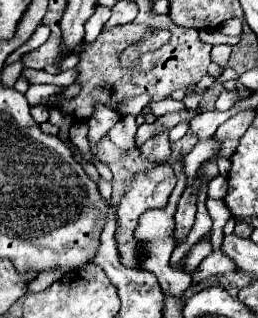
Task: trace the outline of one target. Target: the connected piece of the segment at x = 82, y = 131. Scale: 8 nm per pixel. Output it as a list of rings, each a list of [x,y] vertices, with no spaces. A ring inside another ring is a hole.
[[[74,122],[69,129],[69,138],[72,143],[82,151],[85,159],[92,164],[88,129],[87,122]]]

